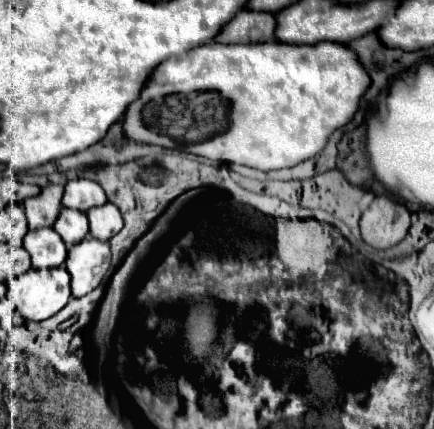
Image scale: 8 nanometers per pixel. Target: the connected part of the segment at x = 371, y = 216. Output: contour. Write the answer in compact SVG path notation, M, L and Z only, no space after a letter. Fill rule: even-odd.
M376 196L360 220L364 242L376 250L388 250L402 242L408 228L410 212L388 196Z

